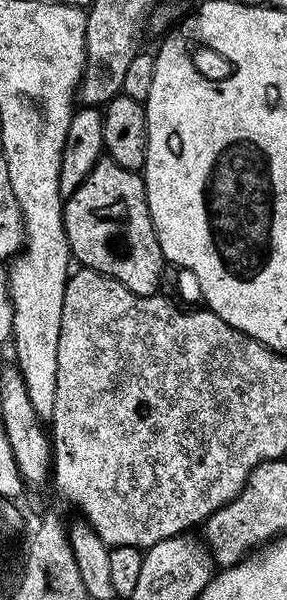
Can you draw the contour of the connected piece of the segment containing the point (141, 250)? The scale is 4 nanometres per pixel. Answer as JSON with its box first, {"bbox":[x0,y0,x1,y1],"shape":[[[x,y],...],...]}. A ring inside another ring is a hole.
{"bbox":[64,160,166,294],"shape":[[[111,160],[100,161],[92,170],[91,176],[73,194],[67,195],[64,227],[71,257],[75,261],[77,258],[81,267],[108,274],[135,294],[155,294],[161,289],[160,273],[166,267],[166,259],[158,244],[158,236],[150,216],[144,179],[137,171],[122,168],[122,164]]]}

